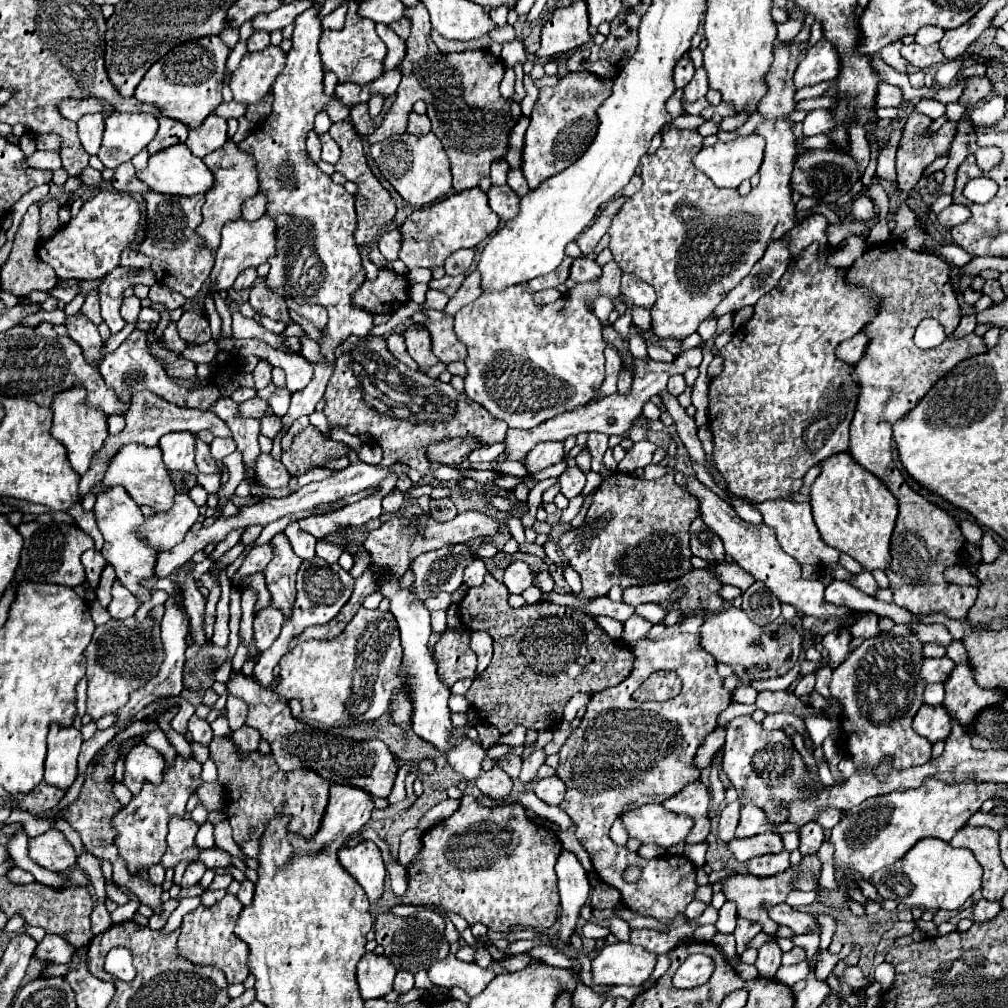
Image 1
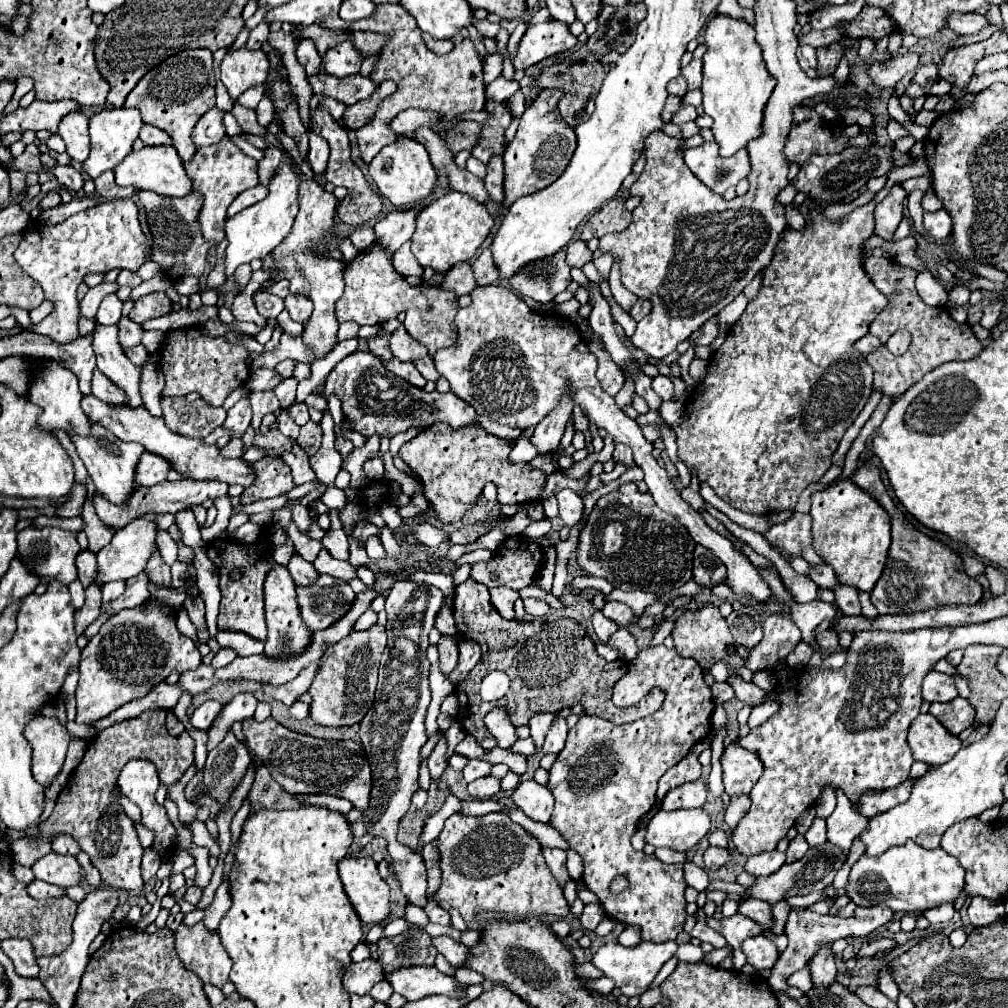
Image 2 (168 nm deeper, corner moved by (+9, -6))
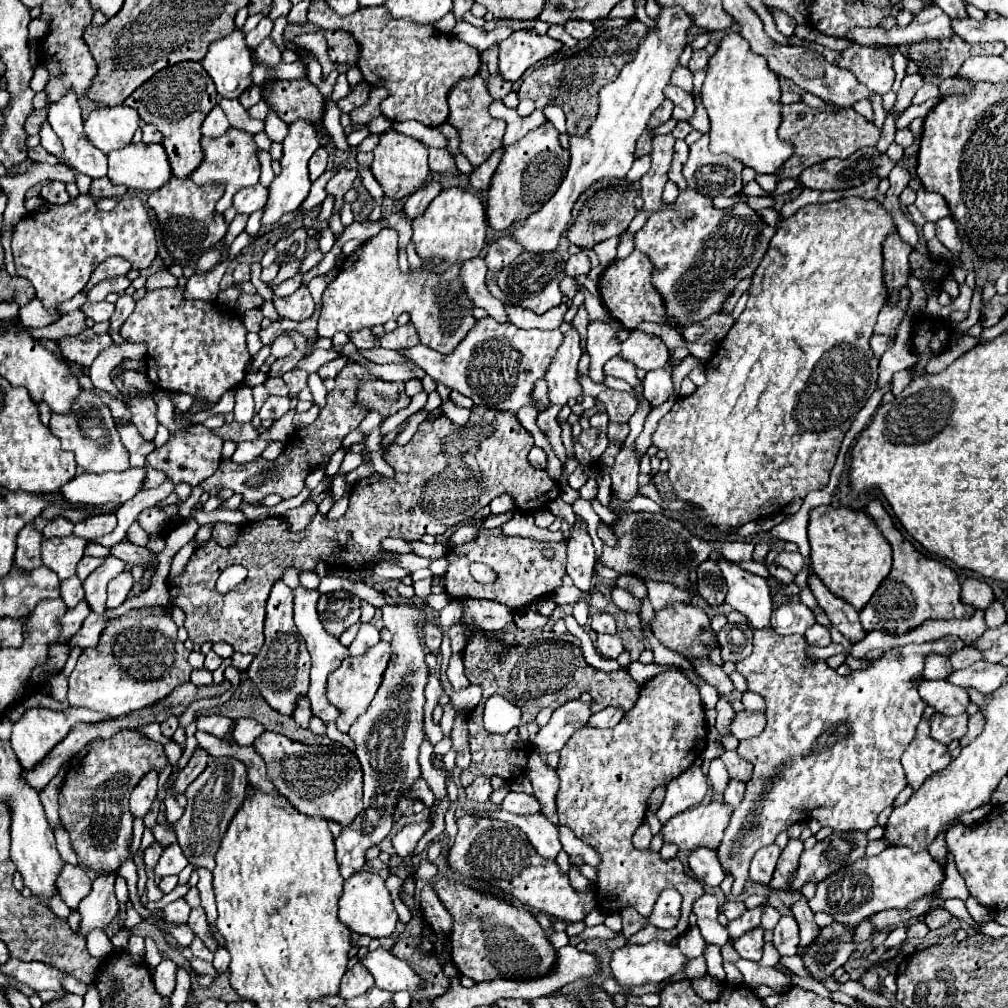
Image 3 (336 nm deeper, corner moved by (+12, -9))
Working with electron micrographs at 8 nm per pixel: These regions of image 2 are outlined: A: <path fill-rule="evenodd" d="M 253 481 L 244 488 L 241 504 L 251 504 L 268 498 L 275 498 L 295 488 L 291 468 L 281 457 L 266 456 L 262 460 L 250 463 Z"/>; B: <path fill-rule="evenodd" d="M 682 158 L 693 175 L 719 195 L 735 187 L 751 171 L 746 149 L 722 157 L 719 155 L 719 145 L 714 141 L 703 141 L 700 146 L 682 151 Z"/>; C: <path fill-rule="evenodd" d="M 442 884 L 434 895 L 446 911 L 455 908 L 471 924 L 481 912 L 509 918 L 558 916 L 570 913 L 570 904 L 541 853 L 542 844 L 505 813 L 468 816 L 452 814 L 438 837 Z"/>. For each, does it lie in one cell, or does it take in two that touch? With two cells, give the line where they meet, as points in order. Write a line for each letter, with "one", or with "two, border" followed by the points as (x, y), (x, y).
A: one
B: one
C: one

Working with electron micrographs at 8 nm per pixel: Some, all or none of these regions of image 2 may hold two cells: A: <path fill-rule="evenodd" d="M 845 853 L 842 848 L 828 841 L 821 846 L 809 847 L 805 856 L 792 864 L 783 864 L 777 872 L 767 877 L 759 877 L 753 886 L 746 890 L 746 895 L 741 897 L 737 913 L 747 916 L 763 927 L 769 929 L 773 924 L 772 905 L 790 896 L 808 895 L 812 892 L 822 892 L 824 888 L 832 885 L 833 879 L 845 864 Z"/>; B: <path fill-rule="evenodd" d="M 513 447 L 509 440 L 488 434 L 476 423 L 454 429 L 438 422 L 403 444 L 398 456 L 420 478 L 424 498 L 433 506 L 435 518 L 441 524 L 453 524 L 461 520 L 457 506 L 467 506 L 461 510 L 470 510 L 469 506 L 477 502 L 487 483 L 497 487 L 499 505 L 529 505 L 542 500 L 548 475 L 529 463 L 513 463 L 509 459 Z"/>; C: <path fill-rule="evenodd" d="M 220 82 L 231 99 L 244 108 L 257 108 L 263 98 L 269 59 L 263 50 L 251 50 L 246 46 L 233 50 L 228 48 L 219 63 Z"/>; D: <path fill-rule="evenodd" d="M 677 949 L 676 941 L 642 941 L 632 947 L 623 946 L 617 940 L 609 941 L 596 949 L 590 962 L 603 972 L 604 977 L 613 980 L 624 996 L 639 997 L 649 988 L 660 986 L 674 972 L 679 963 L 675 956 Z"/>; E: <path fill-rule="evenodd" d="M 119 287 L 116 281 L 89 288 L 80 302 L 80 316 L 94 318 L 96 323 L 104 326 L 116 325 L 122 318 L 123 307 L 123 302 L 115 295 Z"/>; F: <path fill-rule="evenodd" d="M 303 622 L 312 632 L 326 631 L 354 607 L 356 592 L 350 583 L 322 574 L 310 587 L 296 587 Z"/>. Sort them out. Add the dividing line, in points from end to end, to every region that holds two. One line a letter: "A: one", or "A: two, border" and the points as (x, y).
A: two, border (744, 896), (754, 896), (767, 901), (771, 905)
B: one
C: two, border (263, 85), (259, 84), (248, 87), (236, 100)
D: two, border (674, 955), (658, 970), (650, 983), (650, 987)
E: two, border (114, 293), (109, 293), (100, 302), (94, 317)
F: one

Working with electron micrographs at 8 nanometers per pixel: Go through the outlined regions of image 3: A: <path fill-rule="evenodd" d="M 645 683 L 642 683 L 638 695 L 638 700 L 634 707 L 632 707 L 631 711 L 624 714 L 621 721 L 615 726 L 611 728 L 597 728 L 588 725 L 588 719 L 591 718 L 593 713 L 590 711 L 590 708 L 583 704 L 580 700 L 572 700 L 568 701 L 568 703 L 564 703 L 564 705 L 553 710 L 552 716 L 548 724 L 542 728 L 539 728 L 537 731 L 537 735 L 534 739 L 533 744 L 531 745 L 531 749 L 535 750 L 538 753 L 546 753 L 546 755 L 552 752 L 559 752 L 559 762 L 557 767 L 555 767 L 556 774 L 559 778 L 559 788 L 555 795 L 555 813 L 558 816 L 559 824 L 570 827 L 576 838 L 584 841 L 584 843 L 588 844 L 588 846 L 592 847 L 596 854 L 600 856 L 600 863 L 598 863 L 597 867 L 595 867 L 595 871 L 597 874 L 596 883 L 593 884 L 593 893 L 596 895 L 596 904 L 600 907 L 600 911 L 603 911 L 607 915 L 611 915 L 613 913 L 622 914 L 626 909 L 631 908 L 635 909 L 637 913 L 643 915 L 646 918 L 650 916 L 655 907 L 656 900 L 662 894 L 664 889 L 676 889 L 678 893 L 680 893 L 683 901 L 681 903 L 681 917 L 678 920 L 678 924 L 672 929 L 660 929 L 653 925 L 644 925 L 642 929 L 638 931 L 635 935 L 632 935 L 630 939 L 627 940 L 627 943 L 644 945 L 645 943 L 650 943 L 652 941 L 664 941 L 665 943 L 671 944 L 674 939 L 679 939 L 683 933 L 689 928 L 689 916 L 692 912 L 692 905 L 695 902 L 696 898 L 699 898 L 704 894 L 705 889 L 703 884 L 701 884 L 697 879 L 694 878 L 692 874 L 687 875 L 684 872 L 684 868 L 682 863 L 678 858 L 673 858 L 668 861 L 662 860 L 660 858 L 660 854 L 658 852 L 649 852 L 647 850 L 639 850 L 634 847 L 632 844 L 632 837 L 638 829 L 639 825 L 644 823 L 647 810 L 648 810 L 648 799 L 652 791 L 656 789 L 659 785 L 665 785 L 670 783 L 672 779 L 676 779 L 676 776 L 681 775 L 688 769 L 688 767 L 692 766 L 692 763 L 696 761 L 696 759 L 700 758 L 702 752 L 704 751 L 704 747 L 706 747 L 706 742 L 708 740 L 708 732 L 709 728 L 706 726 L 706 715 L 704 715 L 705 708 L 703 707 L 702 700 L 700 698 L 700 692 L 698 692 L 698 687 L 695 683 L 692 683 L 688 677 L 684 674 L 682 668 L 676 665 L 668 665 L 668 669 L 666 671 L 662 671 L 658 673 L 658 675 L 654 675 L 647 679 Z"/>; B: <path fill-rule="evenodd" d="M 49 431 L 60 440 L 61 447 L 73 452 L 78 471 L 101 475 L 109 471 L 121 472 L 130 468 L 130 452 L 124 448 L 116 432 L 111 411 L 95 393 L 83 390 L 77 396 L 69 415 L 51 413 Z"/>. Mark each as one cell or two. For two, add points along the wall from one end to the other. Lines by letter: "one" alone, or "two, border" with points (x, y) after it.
A: two, border (587, 724), (581, 726), (558, 751)
B: one

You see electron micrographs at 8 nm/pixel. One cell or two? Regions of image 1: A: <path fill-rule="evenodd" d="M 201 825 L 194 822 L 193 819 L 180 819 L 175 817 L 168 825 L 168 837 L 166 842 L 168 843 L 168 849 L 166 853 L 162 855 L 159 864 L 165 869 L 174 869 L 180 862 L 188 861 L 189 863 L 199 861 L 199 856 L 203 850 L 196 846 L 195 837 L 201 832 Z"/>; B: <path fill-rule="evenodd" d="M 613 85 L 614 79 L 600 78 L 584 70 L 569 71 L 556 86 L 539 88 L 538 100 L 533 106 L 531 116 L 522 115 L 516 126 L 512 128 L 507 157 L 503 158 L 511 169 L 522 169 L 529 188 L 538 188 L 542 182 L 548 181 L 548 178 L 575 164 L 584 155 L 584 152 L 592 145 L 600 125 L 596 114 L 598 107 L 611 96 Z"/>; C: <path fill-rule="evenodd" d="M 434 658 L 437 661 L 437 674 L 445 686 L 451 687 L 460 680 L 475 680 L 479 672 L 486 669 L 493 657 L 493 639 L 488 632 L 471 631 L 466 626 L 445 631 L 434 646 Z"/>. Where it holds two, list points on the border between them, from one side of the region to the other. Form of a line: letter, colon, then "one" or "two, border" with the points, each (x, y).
A: one
B: two, border (529, 117), (523, 142), (522, 168)
C: two, border (471, 631), (469, 647), (476, 656), (476, 670), (478, 672)

